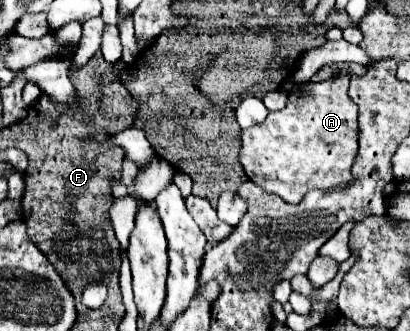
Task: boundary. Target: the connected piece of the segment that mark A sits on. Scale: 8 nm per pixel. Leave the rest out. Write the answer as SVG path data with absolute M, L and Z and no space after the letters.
M338 76L338 78L332 78L332 80L324 80L324 82L318 82L318 84L312 84L312 82L306 82L306 84L296 84L294 90L290 92L288 96L288 106L280 112L270 112L265 121L252 128L248 128L242 132L242 152L240 152L240 162L246 170L246 176L260 188L264 188L266 192L272 192L272 194L278 194L284 202L290 202L290 204L298 204L306 192L318 188L318 190L330 190L330 188L336 188L336 186L342 186L342 184L348 184L352 180L352 164L358 156L358 110L356 110L356 104L350 100L348 96L348 84L350 84L350 76Z

